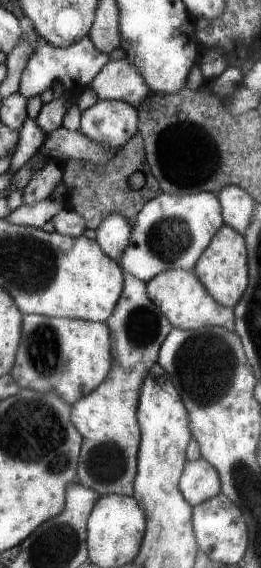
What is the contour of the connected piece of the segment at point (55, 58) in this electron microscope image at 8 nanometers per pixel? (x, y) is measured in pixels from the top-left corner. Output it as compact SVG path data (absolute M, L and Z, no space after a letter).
M89 35L64 48L44 42L28 59L17 93L26 99L40 96L45 90L52 89L54 81L59 81L70 94L81 95L108 61L109 55L96 49Z

